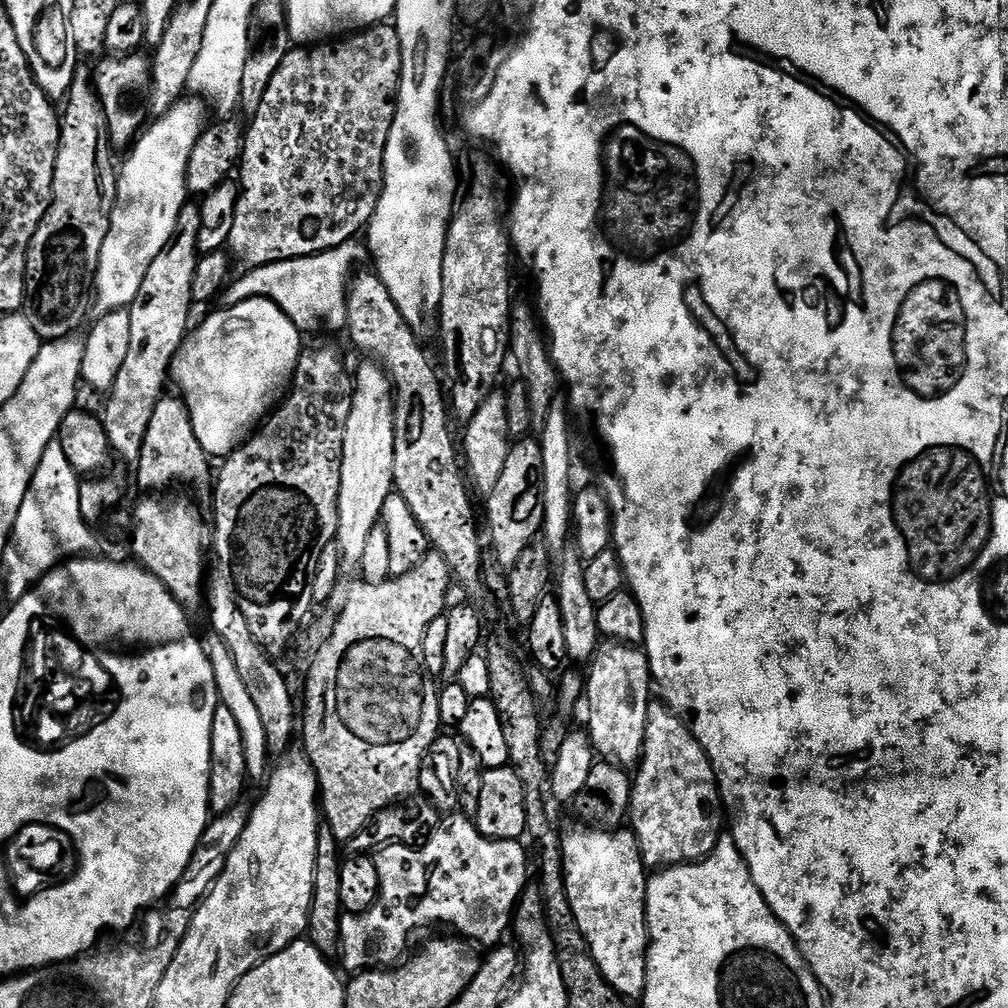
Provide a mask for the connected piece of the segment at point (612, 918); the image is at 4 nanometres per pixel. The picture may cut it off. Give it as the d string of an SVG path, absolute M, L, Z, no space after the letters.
M576 826L569 836L565 835L562 840L564 850L564 877L566 878L566 894L570 898L570 906L574 906L574 918L578 918L578 926L586 938L588 948L592 951L592 957L600 972L606 978L606 982L615 990L619 996L623 996L629 1002L639 1001L644 994L646 986L646 962L648 961L648 882L649 873L644 867L644 859L640 856L640 847L635 835L628 830L617 830L615 832L600 832L596 828L587 826Z

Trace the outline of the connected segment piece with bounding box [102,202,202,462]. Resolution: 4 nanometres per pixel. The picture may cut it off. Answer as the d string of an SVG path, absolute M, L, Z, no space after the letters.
M195 202L184 205L172 240L164 247L162 254L150 262L142 290L138 290L134 302L127 309L130 314L130 351L112 391L107 393L108 405L102 411L102 419L113 453L129 462L140 459L150 418L154 418L160 397L165 395L164 383L167 385L170 380L172 359L190 331L188 307L194 304L194 270L202 255L198 246L198 236L202 230L200 207Z

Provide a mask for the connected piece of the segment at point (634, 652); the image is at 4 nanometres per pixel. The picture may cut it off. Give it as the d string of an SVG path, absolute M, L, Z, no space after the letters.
M601 643L586 670L586 731L597 757L625 770L639 765L644 754L648 705L653 696L654 681L648 665L648 653L631 644Z

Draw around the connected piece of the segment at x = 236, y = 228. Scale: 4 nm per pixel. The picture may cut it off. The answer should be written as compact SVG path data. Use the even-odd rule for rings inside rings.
M388 22L377 24L375 28L365 28L362 32L337 39L335 42L293 47L292 51L286 54L286 58L282 58L282 66L278 66L278 74L270 78L270 86L266 86L266 98L262 98L262 106L251 119L252 126L247 129L244 141L242 171L239 173L240 180L238 179L240 197L234 214L234 226L230 229L230 238L226 245L231 259L235 263L237 260L242 269L251 270L268 263L286 262L287 259L301 259L304 256L334 250L348 241L355 241L359 232L361 235L367 229L384 189L384 151L396 113L396 95L400 89L401 74L402 42L398 42L396 29Z

